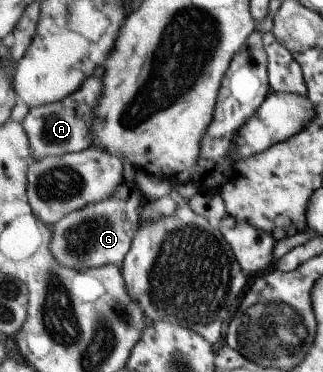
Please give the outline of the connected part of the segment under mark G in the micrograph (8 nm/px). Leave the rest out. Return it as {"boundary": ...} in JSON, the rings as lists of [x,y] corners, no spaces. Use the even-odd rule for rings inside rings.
{"boundary":[[[125,181],[119,191],[110,199],[101,203],[90,203],[84,209],[70,213],[64,219],[60,219],[52,227],[52,243],[50,243],[52,255],[58,259],[60,265],[70,267],[70,269],[78,269],[78,271],[96,269],[96,267],[104,267],[104,265],[116,265],[122,269],[128,253],[131,252],[132,241],[134,241],[136,233],[139,233],[144,204],[143,190],[136,183]]]}

